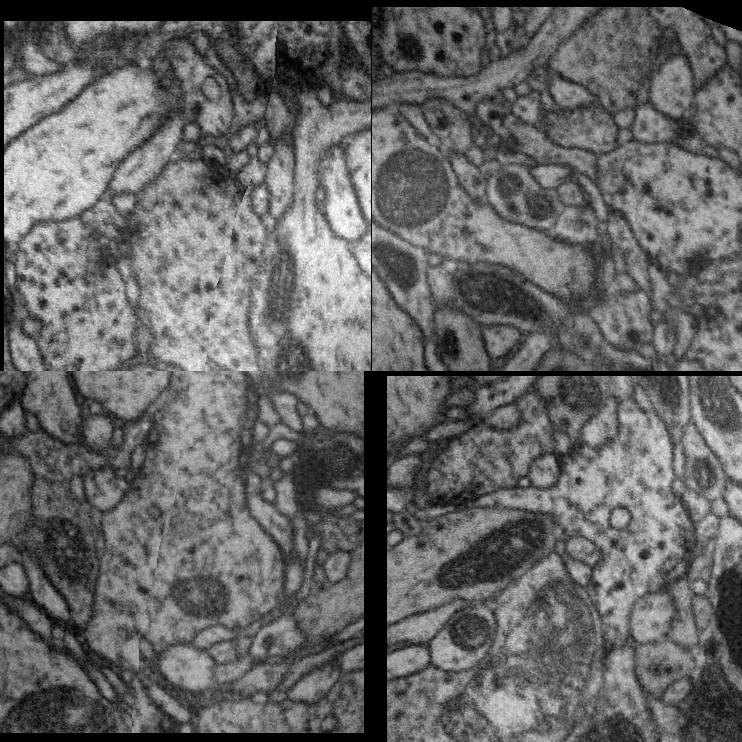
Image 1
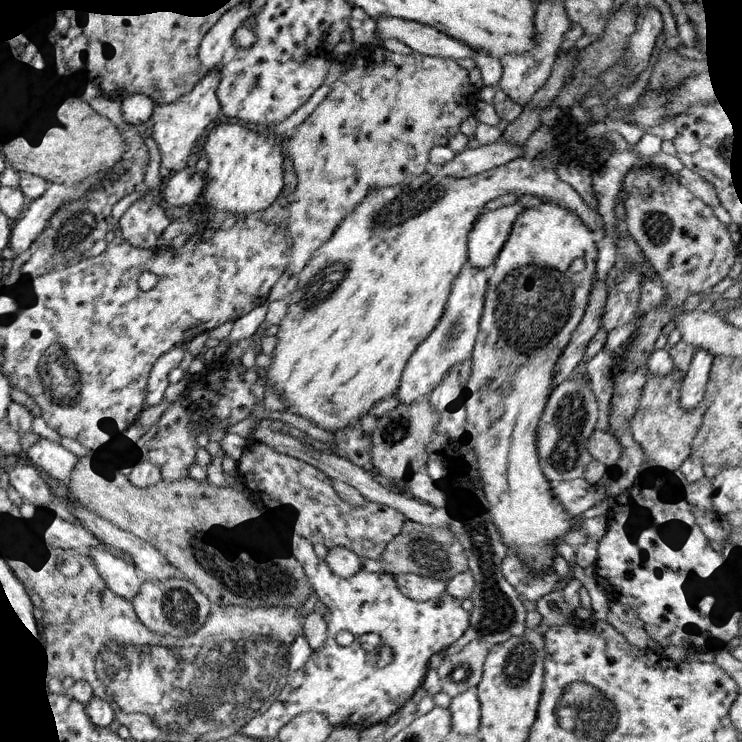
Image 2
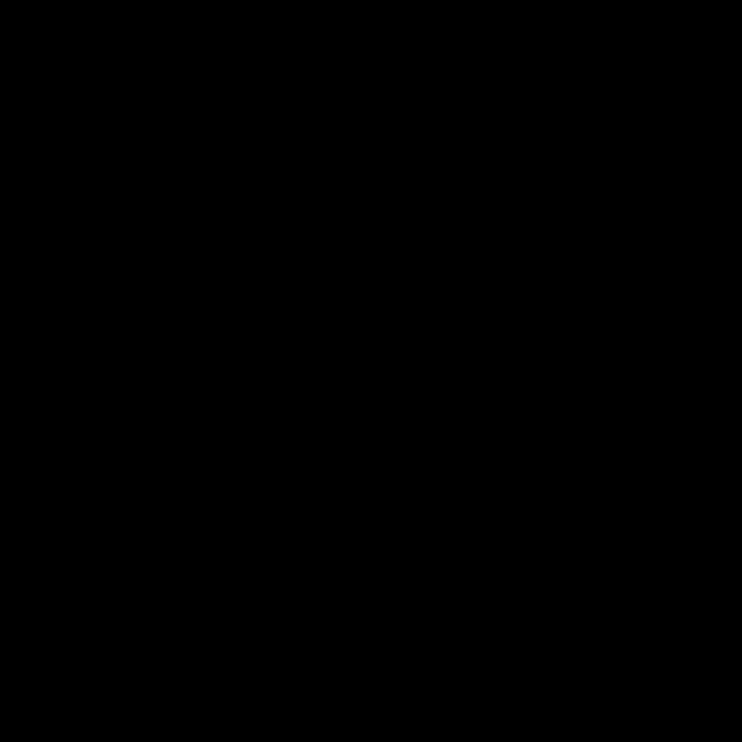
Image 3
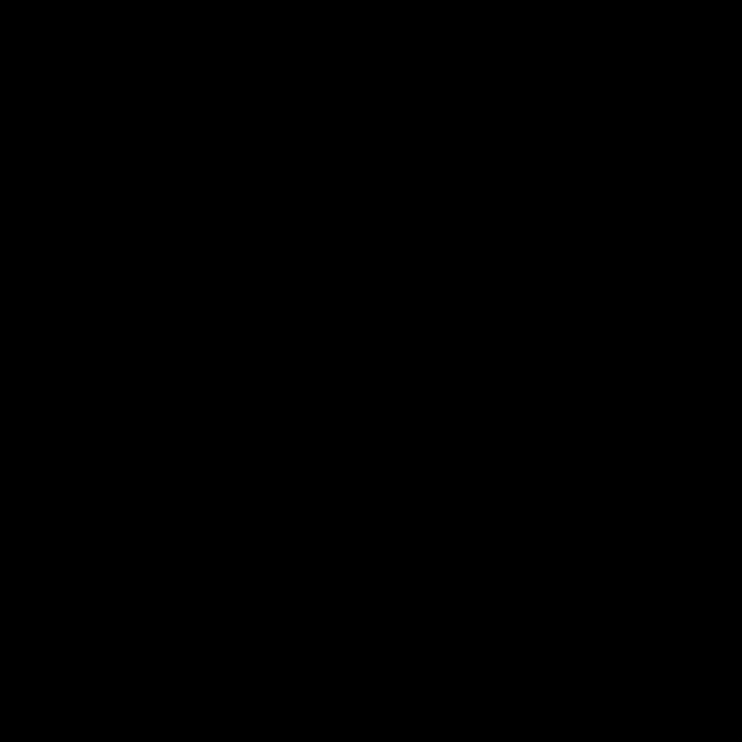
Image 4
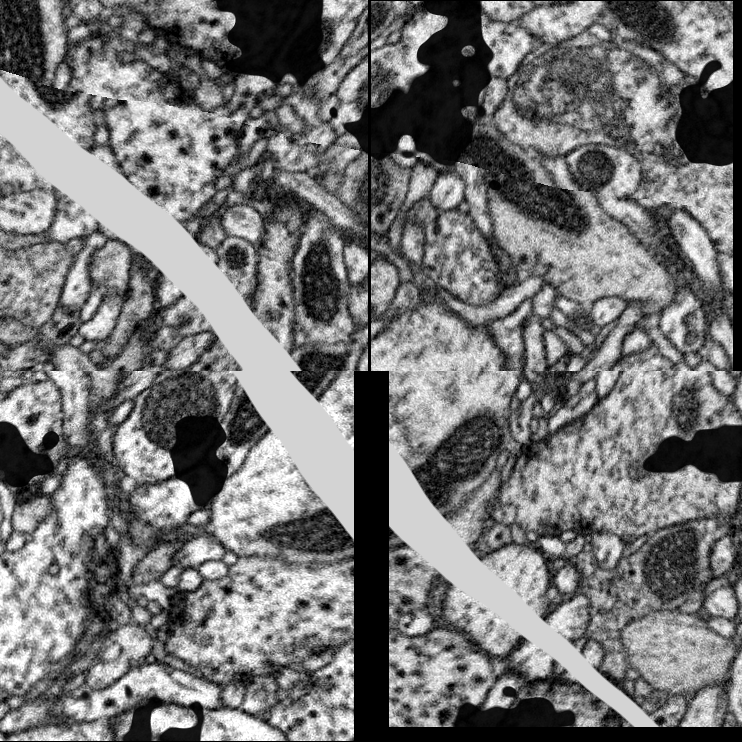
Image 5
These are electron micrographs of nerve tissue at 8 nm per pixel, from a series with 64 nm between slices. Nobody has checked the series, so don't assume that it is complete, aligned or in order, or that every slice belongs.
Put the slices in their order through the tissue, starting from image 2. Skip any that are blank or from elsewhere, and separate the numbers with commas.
2, 1, 5

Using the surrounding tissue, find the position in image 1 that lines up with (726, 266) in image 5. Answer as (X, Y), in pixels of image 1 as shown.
(321, 682)

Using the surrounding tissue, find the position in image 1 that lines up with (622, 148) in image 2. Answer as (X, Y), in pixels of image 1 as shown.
(333, 27)

